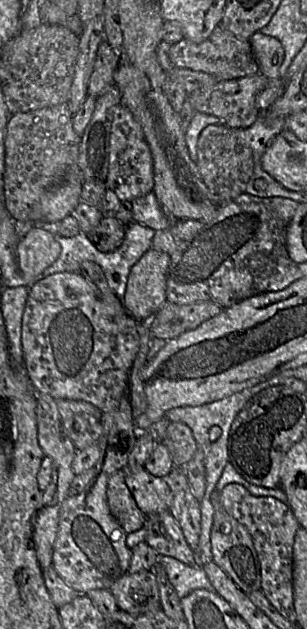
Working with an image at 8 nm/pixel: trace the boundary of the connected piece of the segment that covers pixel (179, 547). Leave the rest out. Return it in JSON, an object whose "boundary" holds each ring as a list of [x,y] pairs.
{"boundary":[[[169,510],[148,515],[143,528],[146,530],[145,542],[159,555],[173,557],[186,565],[200,566]]]}

